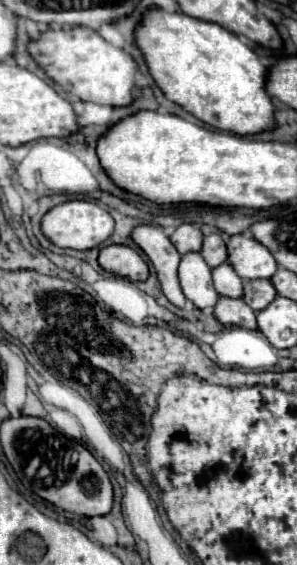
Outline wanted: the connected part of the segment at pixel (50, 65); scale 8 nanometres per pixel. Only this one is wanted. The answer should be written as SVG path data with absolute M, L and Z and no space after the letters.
M74 27L70 31L48 29L38 41L32 41L28 49L46 75L80 101L110 107L128 107L134 101L138 63L88 27Z

